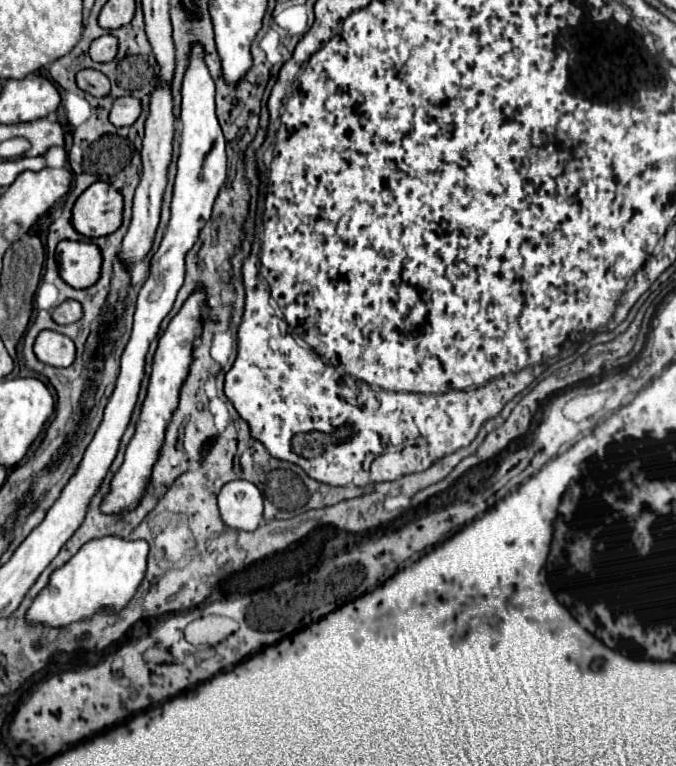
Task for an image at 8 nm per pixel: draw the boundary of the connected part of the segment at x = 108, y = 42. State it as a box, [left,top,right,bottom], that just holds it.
[89,35,117,63]

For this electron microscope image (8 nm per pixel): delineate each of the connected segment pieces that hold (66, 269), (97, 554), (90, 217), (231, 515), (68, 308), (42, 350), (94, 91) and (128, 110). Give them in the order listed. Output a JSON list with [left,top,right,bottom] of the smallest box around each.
[[59,241,101,289],[27,537,149,627],[71,181,123,237],[219,481,263,531],[51,299,83,325],[33,331,75,367],[77,69,111,97],[109,97,141,127]]

